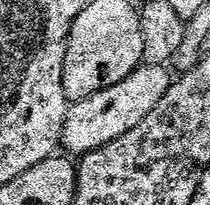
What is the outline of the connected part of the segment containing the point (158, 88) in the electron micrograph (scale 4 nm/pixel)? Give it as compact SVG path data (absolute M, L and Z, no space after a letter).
M139 66L127 80L112 88L105 88L87 100L77 101L66 113L61 147L67 148L71 157L81 158L128 134L166 97L172 83L172 77L166 71L162 66Z

